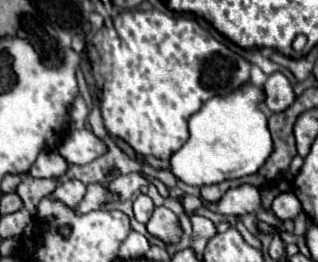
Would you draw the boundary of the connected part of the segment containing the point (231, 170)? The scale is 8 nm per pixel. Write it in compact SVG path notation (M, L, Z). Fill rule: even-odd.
M245 83L243 87L239 87L237 91L225 95L225 97L213 97L213 99L205 101L203 107L189 119L191 137L179 151L175 151L171 155L171 173L187 185L203 187L203 185L221 183L225 179L239 179L239 177L259 171L259 167L265 163L265 159L273 151L273 141L271 141L271 135L267 129L267 115L263 111L259 111L259 107L257 107L257 103L261 103L261 101L263 101L263 91L253 87L251 83Z

